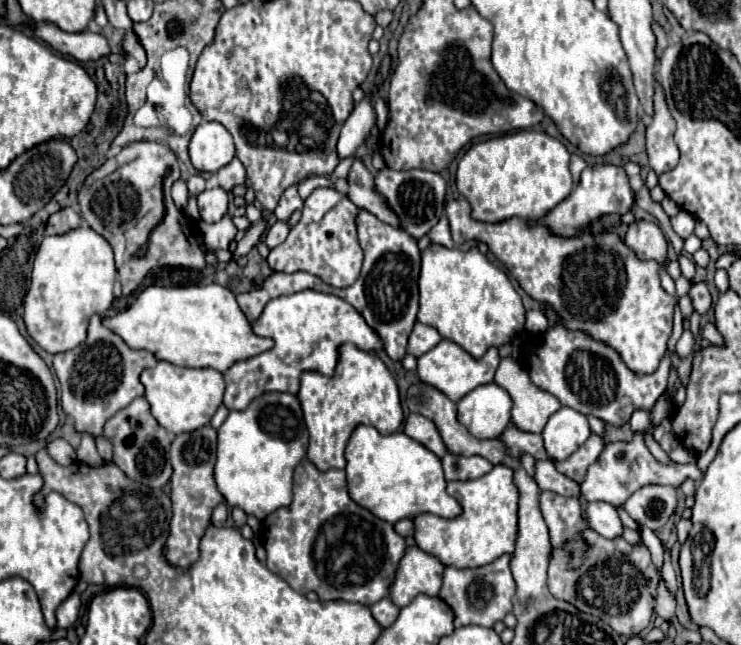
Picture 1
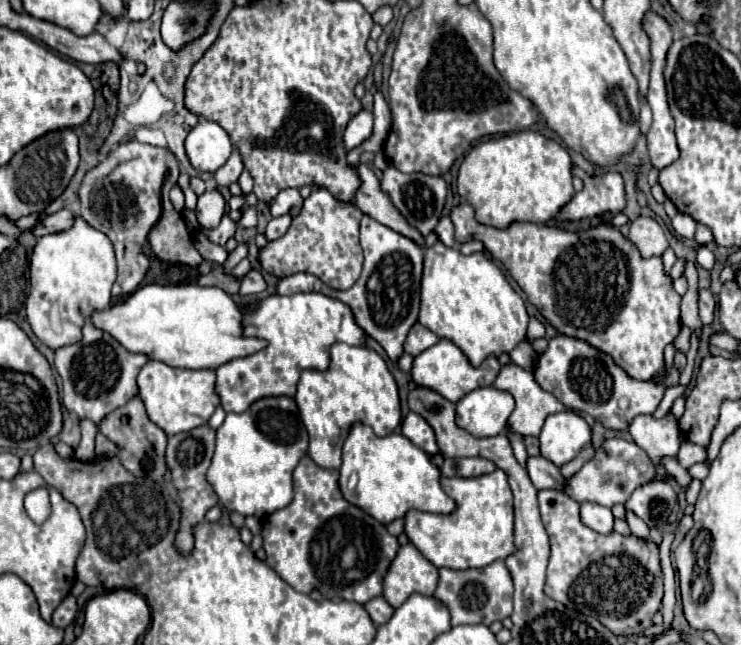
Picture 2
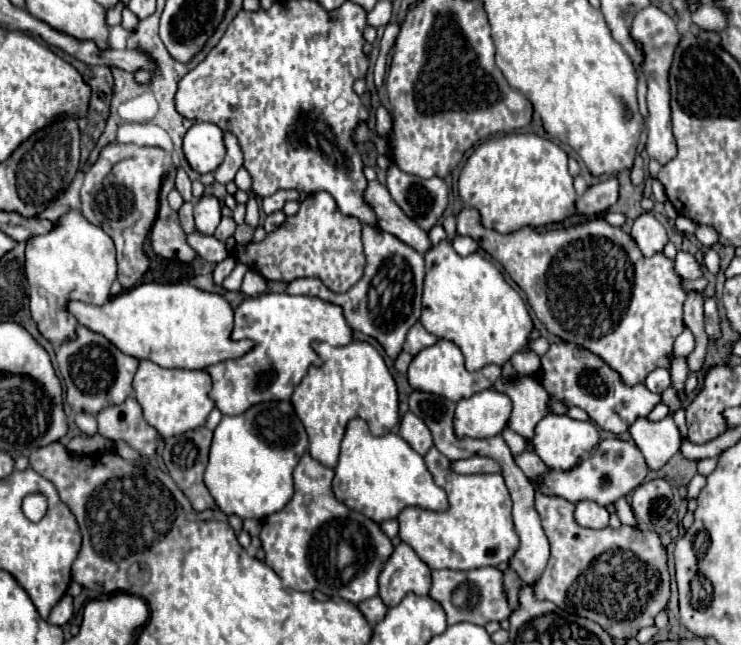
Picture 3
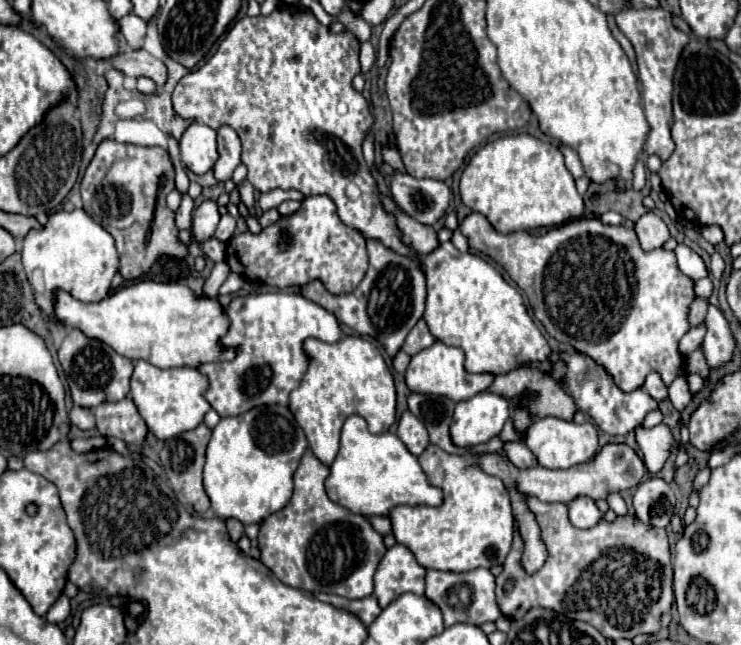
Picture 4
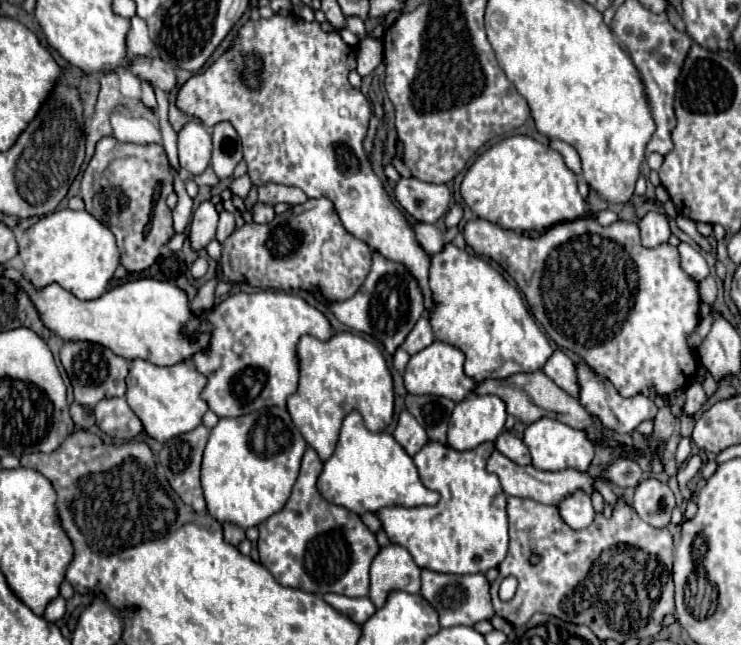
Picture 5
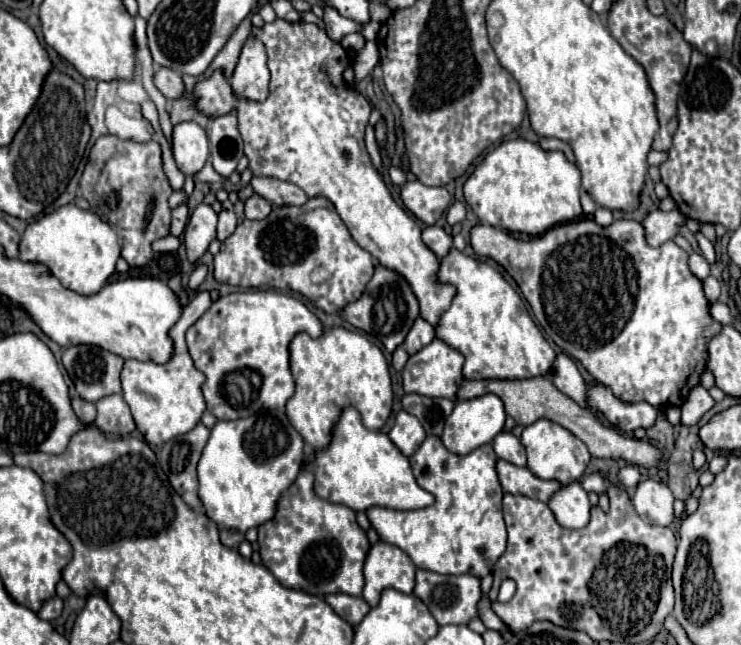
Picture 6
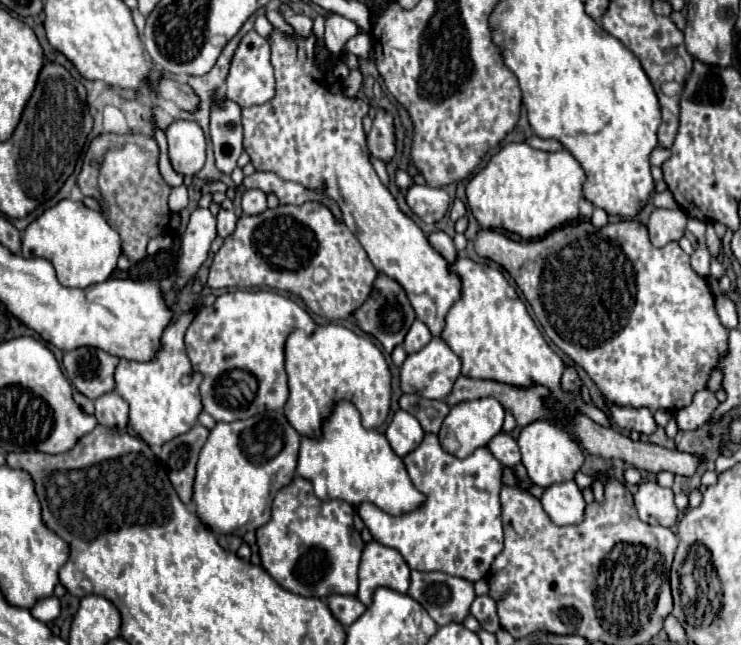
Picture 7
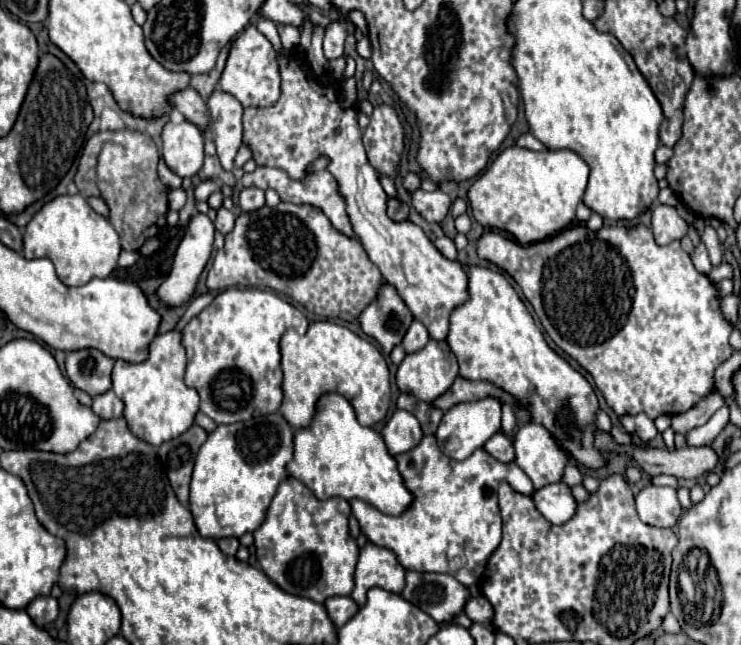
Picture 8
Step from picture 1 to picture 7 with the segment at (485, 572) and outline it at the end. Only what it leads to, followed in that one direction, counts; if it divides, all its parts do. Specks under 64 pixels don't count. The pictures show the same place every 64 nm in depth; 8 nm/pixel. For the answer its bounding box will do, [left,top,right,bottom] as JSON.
[408,570,476,626]

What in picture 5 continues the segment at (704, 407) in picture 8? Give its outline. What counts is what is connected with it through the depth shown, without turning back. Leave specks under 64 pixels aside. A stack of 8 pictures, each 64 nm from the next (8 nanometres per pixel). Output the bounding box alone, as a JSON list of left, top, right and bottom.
[684,384,706,416]

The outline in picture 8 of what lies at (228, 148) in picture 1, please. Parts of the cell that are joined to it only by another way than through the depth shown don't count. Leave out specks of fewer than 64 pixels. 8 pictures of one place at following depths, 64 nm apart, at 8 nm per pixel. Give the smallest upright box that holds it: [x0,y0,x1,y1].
[162,120,204,178]

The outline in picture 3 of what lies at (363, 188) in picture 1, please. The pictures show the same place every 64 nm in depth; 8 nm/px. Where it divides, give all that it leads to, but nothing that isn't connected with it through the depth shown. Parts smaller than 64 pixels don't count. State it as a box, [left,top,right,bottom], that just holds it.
[364,166,430,254]

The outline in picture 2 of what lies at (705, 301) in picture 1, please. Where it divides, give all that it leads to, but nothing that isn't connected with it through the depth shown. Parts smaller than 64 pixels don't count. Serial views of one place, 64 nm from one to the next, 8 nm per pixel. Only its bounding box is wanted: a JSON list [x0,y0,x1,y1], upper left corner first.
[698,288,716,324]

